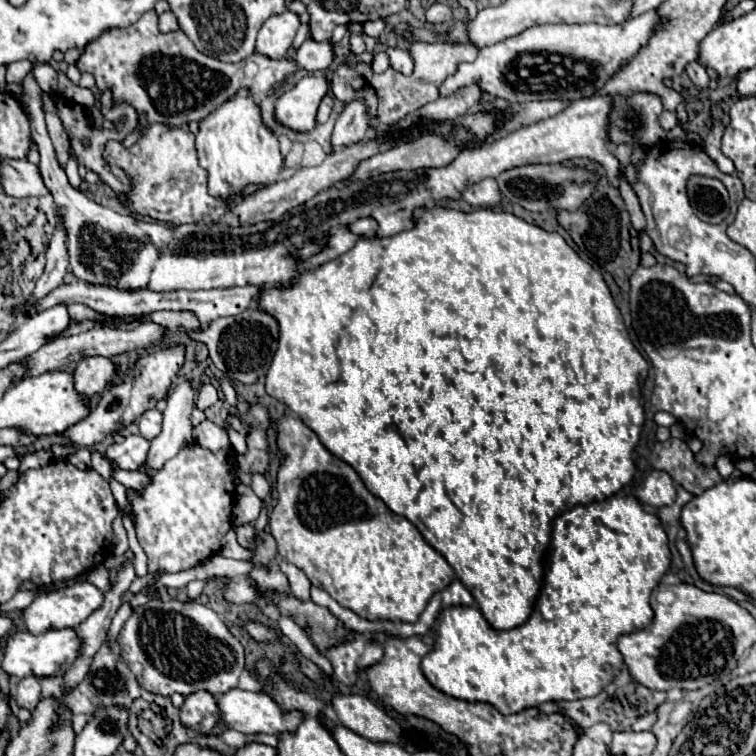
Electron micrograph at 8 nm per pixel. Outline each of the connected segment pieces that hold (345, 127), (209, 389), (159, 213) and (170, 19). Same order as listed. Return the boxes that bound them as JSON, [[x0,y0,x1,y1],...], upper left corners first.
[[331,100,369,148],[197,384,219,410],[104,124,227,224],[159,10,179,32]]

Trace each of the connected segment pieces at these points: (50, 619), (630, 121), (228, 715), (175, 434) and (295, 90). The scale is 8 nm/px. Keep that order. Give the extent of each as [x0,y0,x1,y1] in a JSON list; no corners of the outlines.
[[21,582,103,634],[607,92,665,148],[217,688,303,736],[147,380,195,468],[275,76,329,132]]

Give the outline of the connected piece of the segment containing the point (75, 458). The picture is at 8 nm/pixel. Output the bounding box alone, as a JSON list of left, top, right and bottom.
[69,448,91,470]

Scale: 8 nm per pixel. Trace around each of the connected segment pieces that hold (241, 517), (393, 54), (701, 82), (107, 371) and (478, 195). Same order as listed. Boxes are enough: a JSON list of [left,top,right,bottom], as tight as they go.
[[233,482,261,524],[387,48,413,74],[685,62,709,90],[73,356,117,396],[463,178,501,208]]

